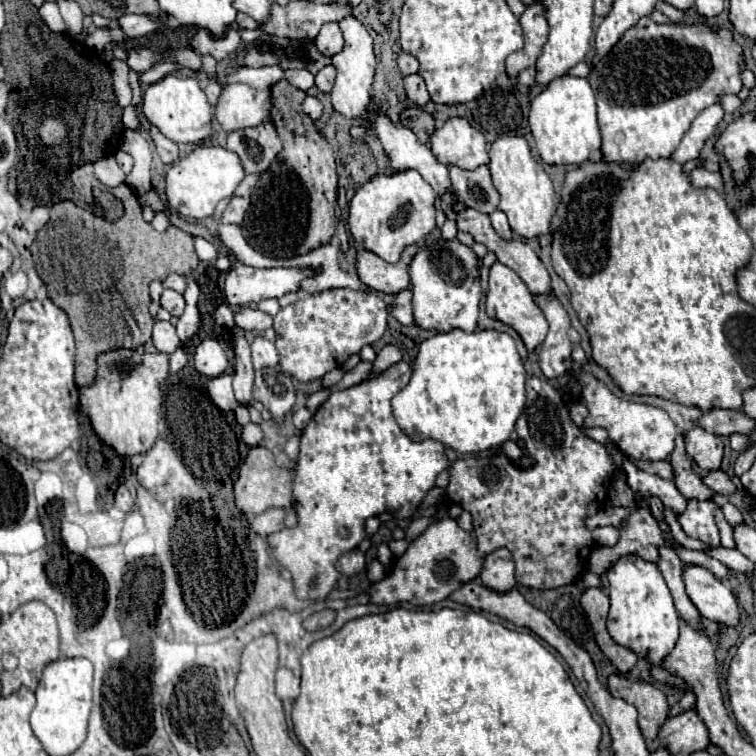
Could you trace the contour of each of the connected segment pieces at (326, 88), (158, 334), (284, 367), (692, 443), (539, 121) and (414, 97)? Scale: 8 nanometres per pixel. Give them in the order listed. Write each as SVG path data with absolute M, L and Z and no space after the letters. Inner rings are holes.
M333 65L323 67L323 69L315 75L315 85L317 85L317 89L323 91L323 93L329 93L329 91L331 91L333 81L335 81L335 67L333 67Z
M155 321L153 325L153 345L161 353L173 353L181 341L175 333L175 327L169 321Z
M327 289L293 305L283 307L275 315L279 351L279 367L283 373L301 383L323 379L335 367L341 367L351 355L357 355L365 345L373 345L387 329L387 305L377 293L353 289Z
M695 427L685 435L687 453L705 471L717 471L723 459L723 439L709 435L705 429Z
M557 77L533 101L529 111L529 129L535 139L535 149L549 165L581 165L589 159L591 151L601 147L597 125L595 93L587 79Z
M407 75L405 77L405 91L407 91L407 97L419 107L425 107L431 101L429 91L427 91L427 87L419 75Z

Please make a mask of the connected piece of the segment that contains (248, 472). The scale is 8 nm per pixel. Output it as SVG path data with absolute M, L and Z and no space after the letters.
M253 447L241 465L239 479L235 483L235 503L247 515L259 515L271 507L291 507L293 505L293 473L275 465L275 457L265 447Z

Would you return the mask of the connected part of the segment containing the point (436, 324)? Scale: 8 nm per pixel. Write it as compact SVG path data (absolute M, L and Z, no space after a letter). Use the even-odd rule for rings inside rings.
M439 239L431 245L419 247L409 265L411 293L413 293L413 317L421 329L451 331L455 327L471 333L477 327L477 299L481 301L479 259L471 247L457 239Z

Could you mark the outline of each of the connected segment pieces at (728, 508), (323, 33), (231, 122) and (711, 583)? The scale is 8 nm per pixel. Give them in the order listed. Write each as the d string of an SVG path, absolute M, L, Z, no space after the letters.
M725 503L721 509L723 509L723 515L725 515L725 519L729 521L729 525L737 525L737 523L741 523L741 521L743 521L743 515L739 513L739 509L737 509L735 505Z
M335 21L325 23L319 31L319 35L315 37L315 45L325 57L337 55L343 49L343 35L341 35L339 25Z
M233 83L223 87L221 97L215 105L215 117L219 125L227 133L231 133L269 121L271 107L273 103L269 91L259 91L243 83Z
M683 567L687 595L699 613L719 625L735 627L739 623L739 603L729 587L725 587L705 567Z

